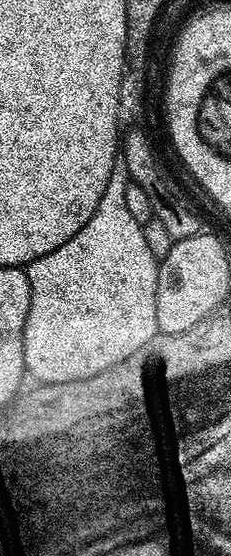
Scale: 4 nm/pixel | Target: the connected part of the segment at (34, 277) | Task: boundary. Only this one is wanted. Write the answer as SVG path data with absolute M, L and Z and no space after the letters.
M125 160L115 162L112 168L112 176L108 176L108 188L104 188L104 196L100 196L100 204L96 204L96 212L92 212L92 220L68 240L68 244L60 244L56 252L48 252L48 256L40 256L40 260L30 263L25 267L30 285L30 303L28 304L28 316L24 324L24 364L26 365L27 375L35 383L43 382L79 382L81 378L90 378L96 372L101 372L103 368L112 368L112 364L120 364L124 356L132 356L136 348L148 344L154 334L159 333L156 324L156 284L158 283L158 264L159 259L152 256L148 249L148 243L144 240L142 231L143 223L138 222L130 215L126 201L126 189L130 183L130 173L128 164Z

